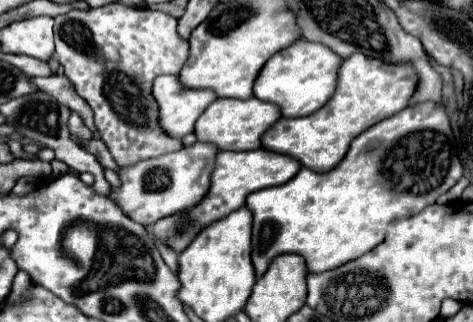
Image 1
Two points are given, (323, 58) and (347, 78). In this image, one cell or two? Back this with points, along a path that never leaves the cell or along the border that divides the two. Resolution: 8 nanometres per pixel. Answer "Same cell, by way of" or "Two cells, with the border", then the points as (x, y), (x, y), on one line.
Two cells, with the border (281, 117), (304, 117), (320, 110), (335, 92), (337, 71), (343, 59)

